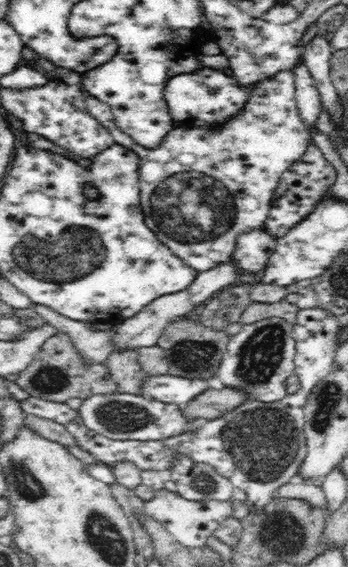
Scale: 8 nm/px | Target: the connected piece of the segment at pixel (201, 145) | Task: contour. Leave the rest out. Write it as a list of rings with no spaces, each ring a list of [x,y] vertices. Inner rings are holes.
[[[284,69],[255,83],[244,108],[219,127],[174,127],[156,149],[140,147],[124,134],[114,122],[110,105],[102,100],[86,95],[85,105],[87,111],[109,130],[115,144],[126,146],[138,155],[140,200],[150,230],[172,249],[174,255],[198,272],[229,262],[237,236],[263,226],[282,173],[300,160],[312,145],[309,126],[299,117],[292,69]]]

